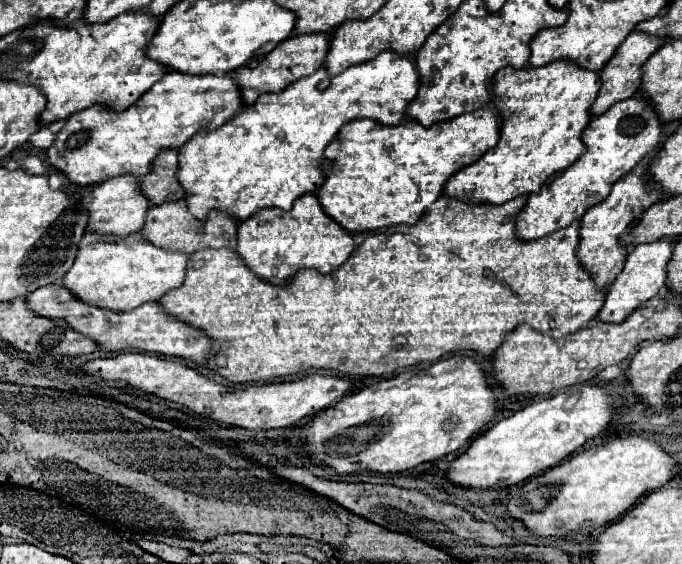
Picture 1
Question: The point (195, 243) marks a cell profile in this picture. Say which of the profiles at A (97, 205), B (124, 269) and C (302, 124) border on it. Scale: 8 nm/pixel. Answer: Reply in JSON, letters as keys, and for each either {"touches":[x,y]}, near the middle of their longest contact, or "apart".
{"A":{"touches":[145,218]},"B":{"touches":[160,246]},"C":{"touches":[209,213]}}

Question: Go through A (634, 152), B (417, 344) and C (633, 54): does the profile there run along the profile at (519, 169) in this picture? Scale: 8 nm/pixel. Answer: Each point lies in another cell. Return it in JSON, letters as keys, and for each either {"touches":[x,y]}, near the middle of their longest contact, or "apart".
{"A":{"touches":[571,163]},"B":{"touches":[482,203]},"C":{"touches":[597,94]}}

